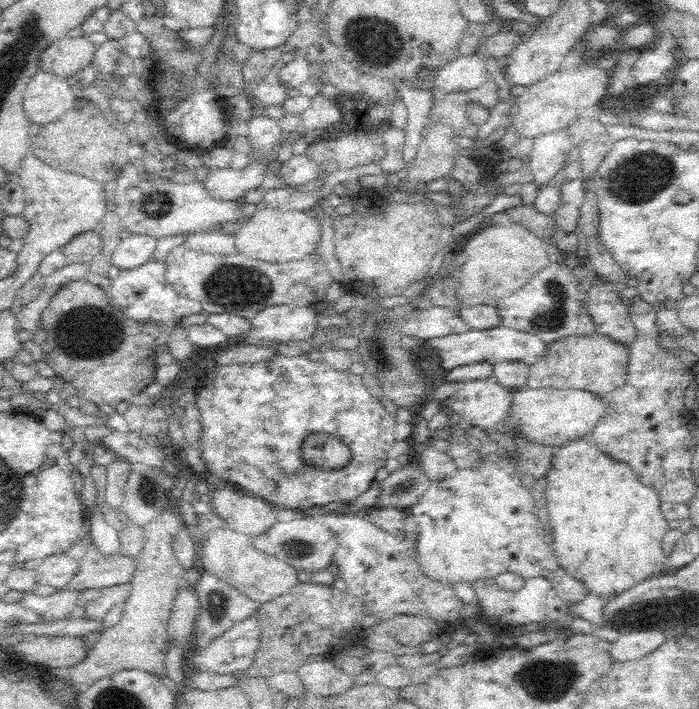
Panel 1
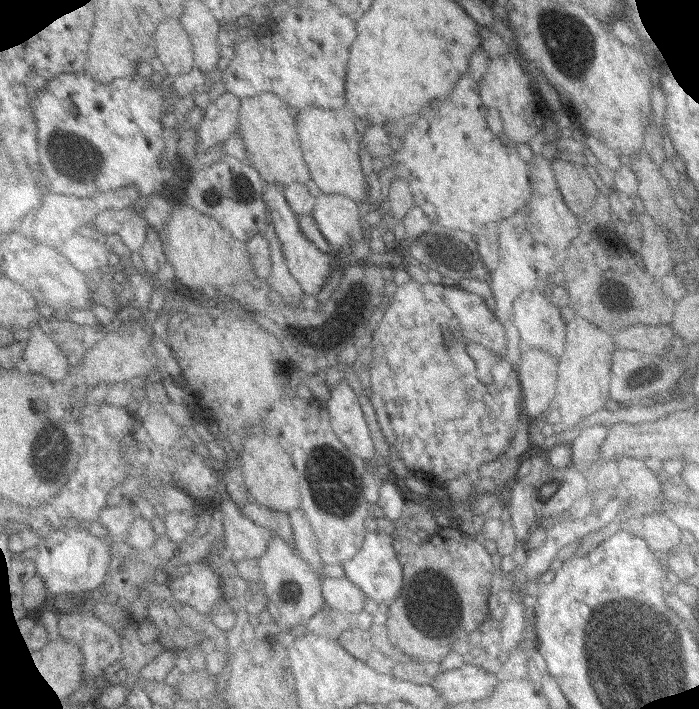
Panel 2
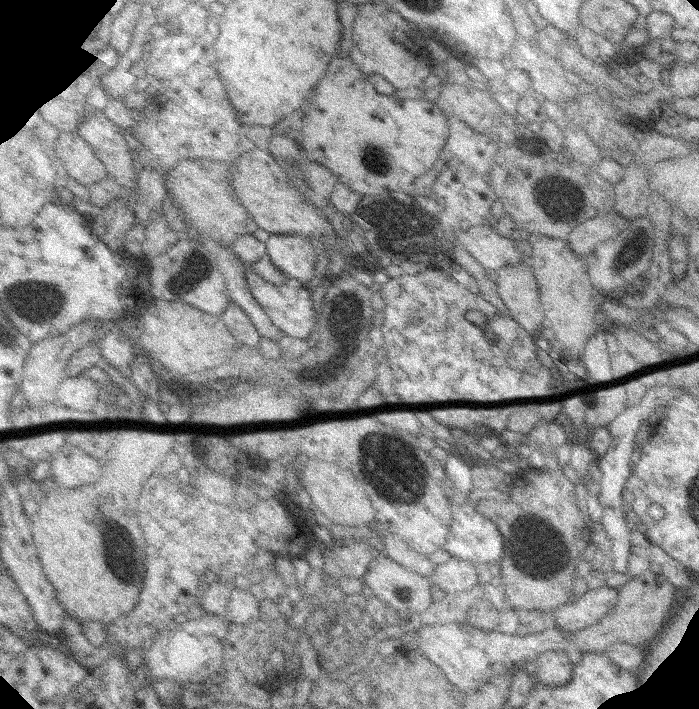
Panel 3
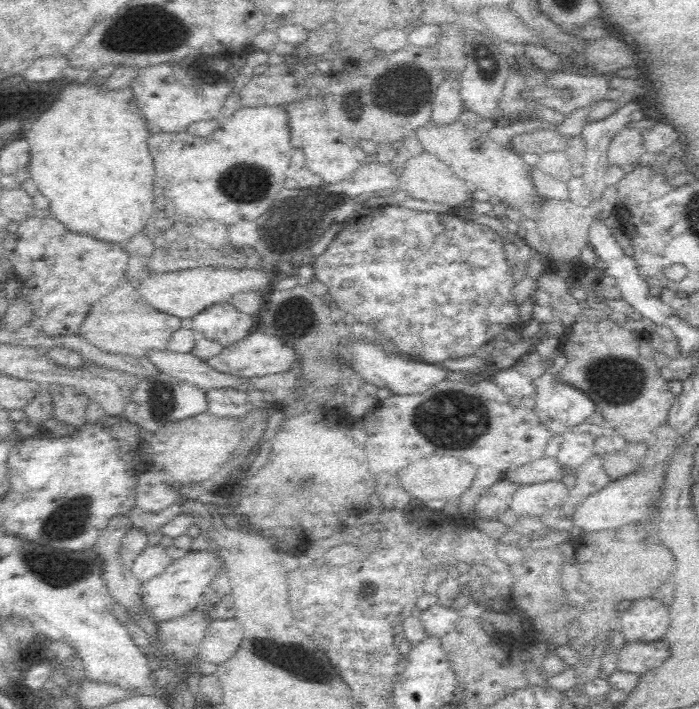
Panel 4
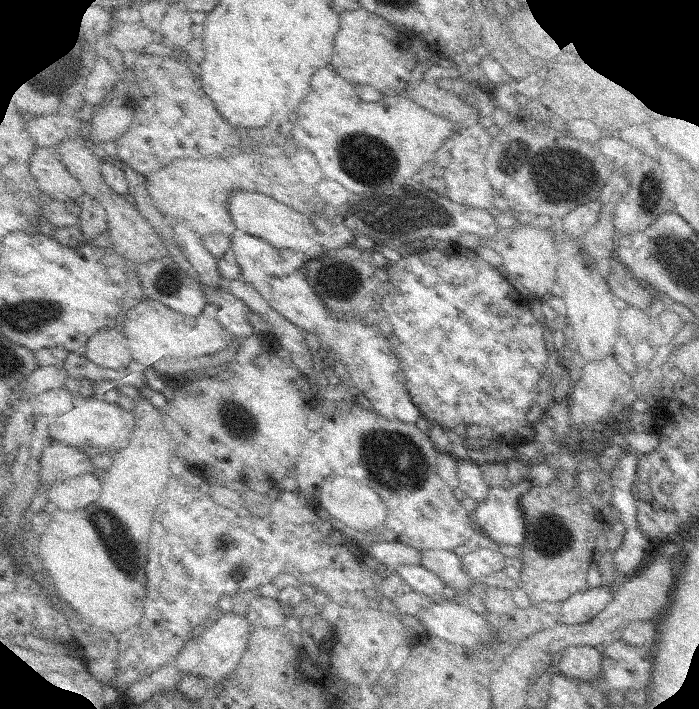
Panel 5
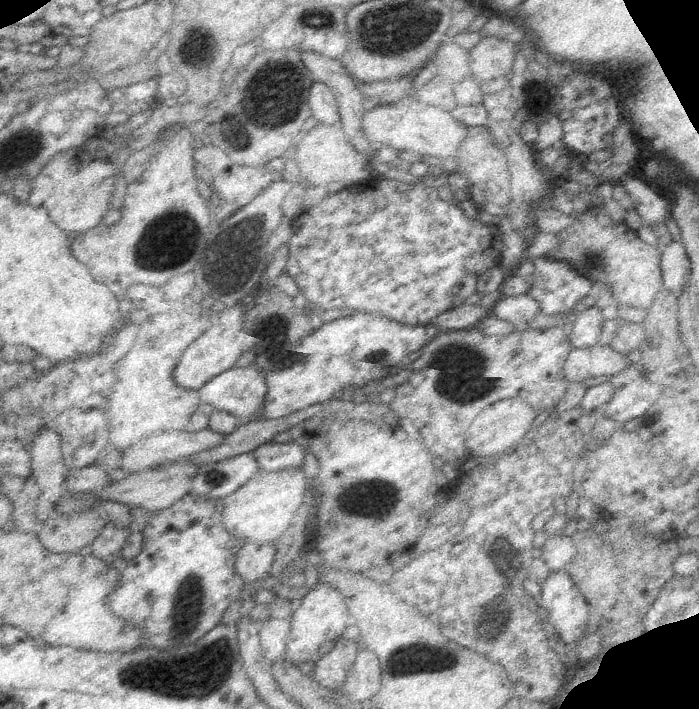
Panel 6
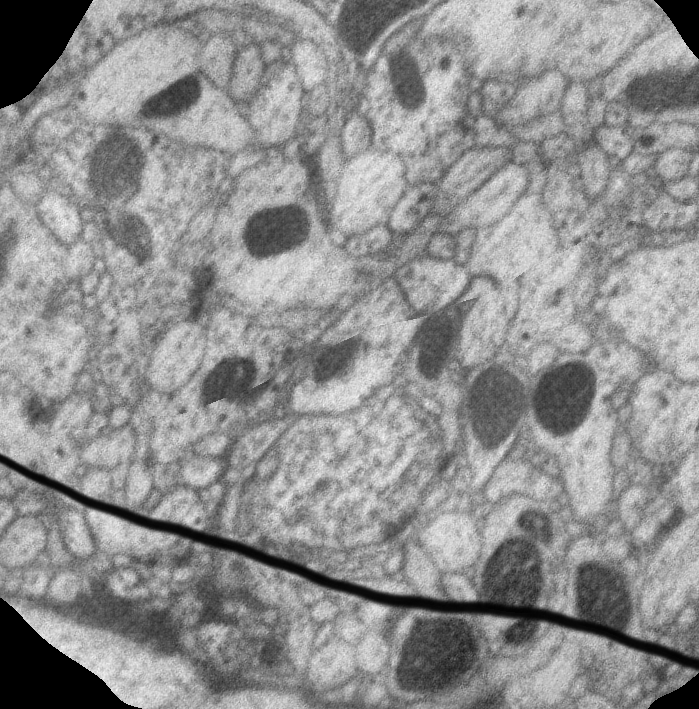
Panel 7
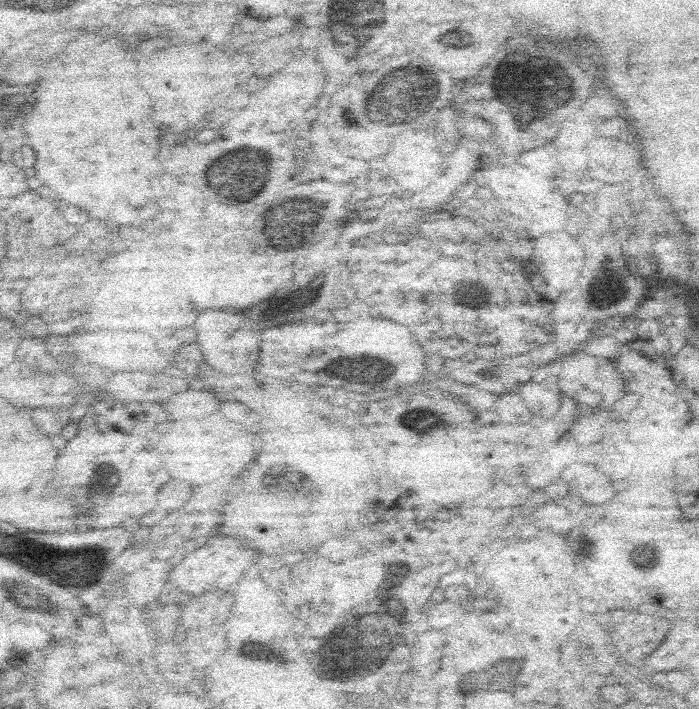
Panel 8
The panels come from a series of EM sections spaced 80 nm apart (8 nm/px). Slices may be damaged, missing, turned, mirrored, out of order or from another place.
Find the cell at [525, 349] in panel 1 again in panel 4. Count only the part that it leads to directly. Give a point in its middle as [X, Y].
[259, 355]

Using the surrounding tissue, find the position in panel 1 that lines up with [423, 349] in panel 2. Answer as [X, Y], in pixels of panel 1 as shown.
[325, 424]

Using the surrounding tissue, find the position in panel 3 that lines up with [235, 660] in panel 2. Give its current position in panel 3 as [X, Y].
[378, 683]

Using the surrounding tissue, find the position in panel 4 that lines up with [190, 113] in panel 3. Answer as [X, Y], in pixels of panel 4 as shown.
[52, 284]

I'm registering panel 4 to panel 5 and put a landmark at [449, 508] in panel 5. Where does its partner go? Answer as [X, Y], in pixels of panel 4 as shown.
[520, 423]

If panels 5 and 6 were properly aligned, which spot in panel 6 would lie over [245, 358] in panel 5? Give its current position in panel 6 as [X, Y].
[318, 462]

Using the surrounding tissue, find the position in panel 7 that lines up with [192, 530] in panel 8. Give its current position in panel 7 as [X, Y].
[315, 127]

